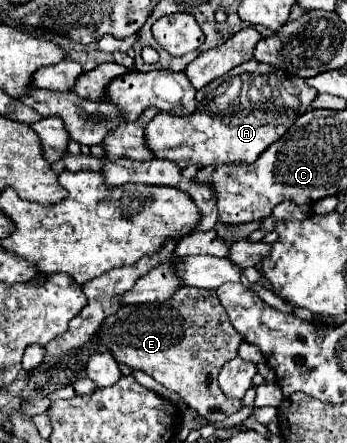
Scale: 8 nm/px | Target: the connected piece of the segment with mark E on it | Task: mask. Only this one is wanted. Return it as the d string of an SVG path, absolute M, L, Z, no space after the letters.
M180 288L176 294L160 304L144 306L144 304L126 304L116 314L108 316L100 330L98 338L108 348L108 352L122 364L126 364L132 370L142 370L148 376L152 376L158 384L168 388L170 392L176 392L190 408L198 410L206 420L210 422L222 422L226 416L236 412L242 402L228 398L216 378L220 374L220 368L230 362L238 354L240 346L240 334L234 330L234 326L228 320L226 310L222 308L220 300L216 298L216 290L204 290L204 288Z

